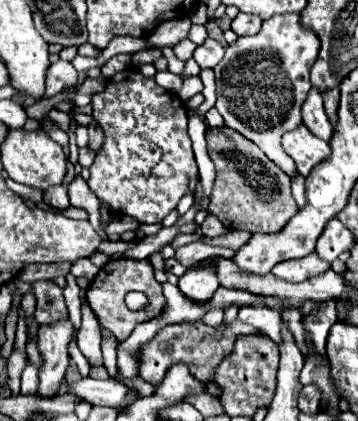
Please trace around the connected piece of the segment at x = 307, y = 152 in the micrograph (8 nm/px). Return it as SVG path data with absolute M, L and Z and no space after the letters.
M304 124L290 132L284 132L282 146L294 158L296 168L302 176L308 176L314 166L318 166L328 158L328 154L332 154L330 144L310 134L310 130L306 130Z

